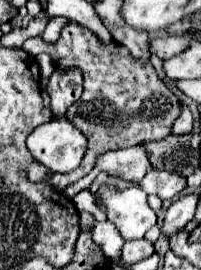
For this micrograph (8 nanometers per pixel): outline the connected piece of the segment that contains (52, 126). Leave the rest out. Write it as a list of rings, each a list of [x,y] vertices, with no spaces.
[[[61,116],[37,126],[27,136],[27,148],[45,168],[51,168],[53,172],[71,172],[79,168],[87,140],[81,130]]]

